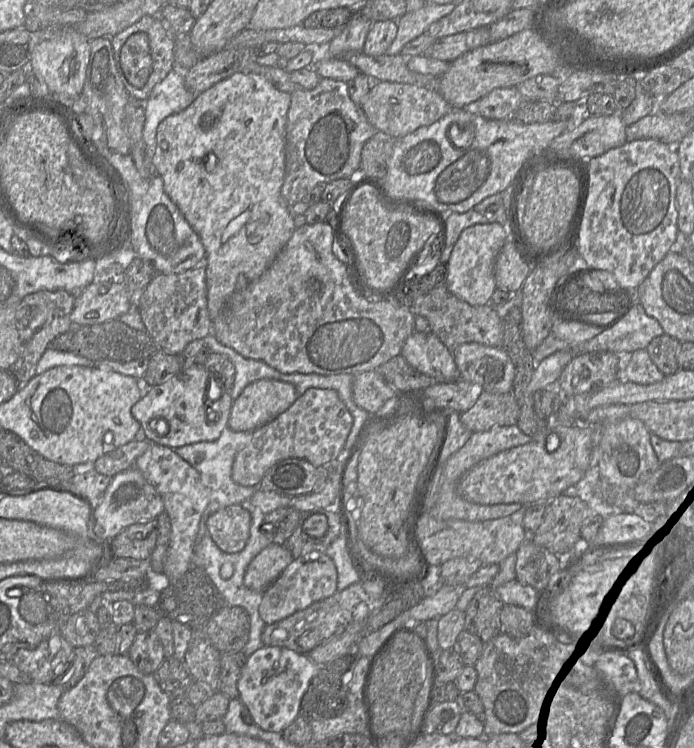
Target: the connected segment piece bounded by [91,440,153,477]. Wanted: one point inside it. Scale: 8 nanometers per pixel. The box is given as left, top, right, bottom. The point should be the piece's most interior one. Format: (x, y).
(124, 457)

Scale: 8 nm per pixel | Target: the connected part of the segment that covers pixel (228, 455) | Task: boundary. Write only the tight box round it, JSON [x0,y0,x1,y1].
[175,425,258,539]

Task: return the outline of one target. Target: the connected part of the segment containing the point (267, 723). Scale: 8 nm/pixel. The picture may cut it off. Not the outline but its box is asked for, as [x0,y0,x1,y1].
[237,646,321,732]

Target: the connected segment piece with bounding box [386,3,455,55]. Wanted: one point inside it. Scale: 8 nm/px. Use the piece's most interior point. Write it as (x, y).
(412, 24)

